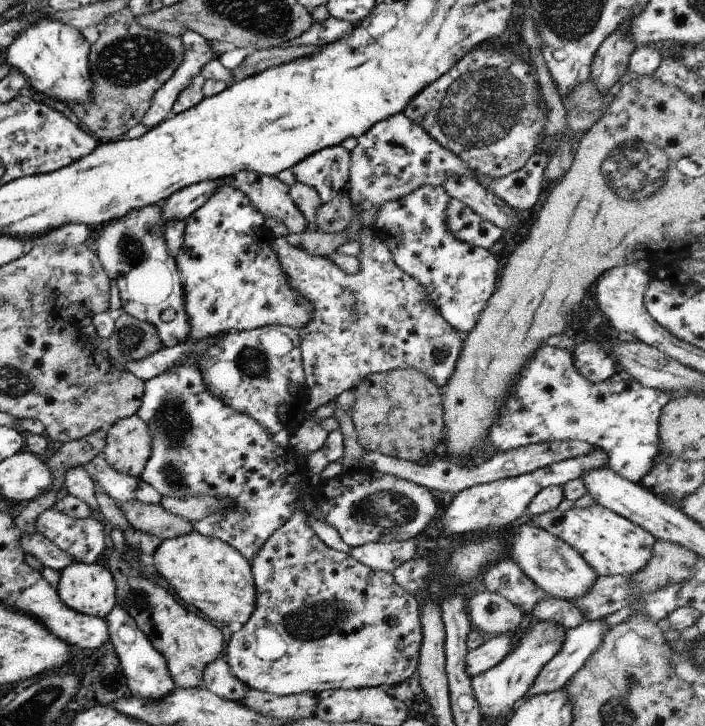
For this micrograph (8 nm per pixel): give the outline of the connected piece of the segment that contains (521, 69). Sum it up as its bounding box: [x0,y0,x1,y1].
[403,48,550,178]

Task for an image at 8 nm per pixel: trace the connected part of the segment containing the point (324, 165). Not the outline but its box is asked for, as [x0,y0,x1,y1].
[291,145,350,203]

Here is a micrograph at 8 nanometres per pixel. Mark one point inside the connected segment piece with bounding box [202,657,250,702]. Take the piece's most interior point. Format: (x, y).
(217, 677)

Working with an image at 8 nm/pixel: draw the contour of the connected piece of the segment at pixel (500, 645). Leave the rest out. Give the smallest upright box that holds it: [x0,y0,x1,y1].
[465,635,518,678]

